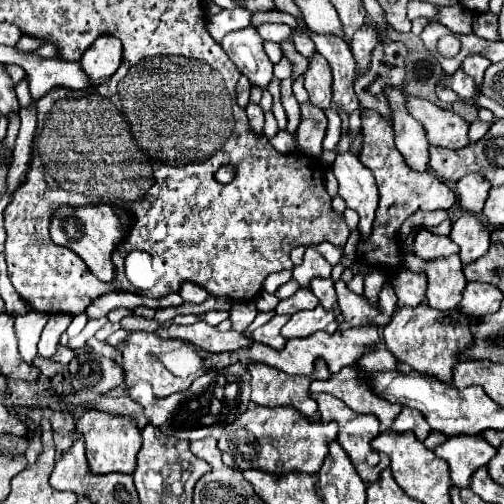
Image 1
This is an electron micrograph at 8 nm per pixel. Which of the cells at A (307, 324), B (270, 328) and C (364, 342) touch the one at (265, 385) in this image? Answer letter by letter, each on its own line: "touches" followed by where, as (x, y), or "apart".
A: apart
B: apart
C: touches (278, 368)

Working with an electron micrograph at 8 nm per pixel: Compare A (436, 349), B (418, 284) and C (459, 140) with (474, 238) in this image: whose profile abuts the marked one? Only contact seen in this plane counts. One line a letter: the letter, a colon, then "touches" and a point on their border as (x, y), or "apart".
A: apart
B: apart
C: apart

